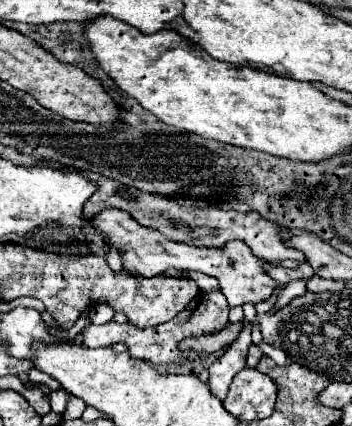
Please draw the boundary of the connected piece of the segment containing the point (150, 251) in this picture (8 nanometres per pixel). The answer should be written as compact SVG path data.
M103 209L101 213L97 213L95 227L107 235L107 239L113 243L115 249L119 247L125 269L135 269L143 277L161 275L171 267L211 275L219 281L221 293L227 297L229 307L237 307L237 305L245 305L245 303L255 305L255 303L267 301L273 295L273 291L279 287L279 283L273 281L265 273L261 261L255 259L255 255L251 255L249 247L239 241L231 241L223 249L207 249L207 247L187 245L183 241L175 241L175 239L165 237L161 231L157 231L153 227L139 225L127 211L121 211L121 209Z

